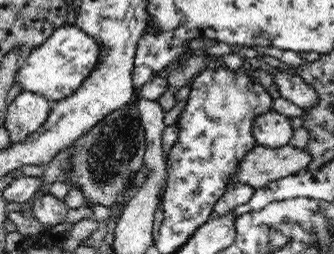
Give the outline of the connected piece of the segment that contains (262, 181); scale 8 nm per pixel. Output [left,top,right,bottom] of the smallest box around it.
[229,144,310,190]

